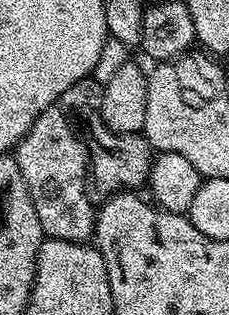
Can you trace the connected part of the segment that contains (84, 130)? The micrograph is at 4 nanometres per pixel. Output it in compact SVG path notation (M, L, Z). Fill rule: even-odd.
M89 76L78 80L78 84L70 84L70 88L66 88L66 92L62 92L58 105L88 152L90 178L95 189L97 186L104 196L139 191L147 183L154 151L148 145L148 139L144 137L143 133L119 134L106 128L100 115L103 95L103 85Z

